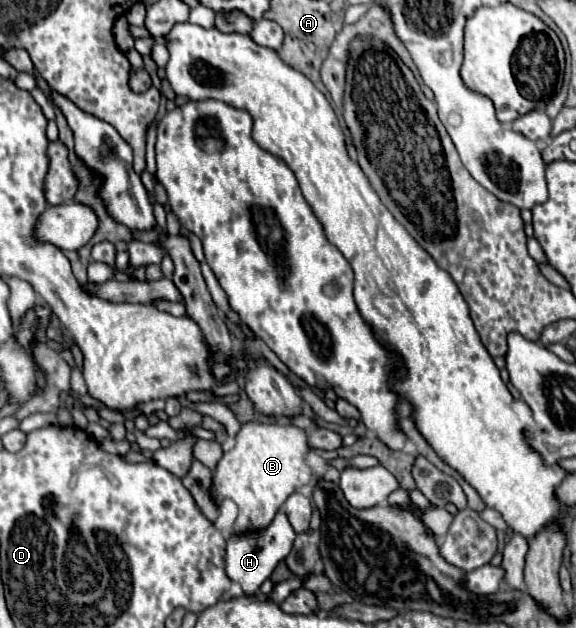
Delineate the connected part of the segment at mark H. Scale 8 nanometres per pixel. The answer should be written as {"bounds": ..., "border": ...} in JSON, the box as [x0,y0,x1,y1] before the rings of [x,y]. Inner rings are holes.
{"bounds":[225,511,295,595],"border":[[[279,511],[265,529],[249,529],[243,535],[231,535],[227,539],[227,561],[225,561],[225,571],[229,579],[239,583],[245,595],[255,595],[261,583],[273,573],[275,565],[289,555],[293,547],[293,539],[295,539],[295,531],[289,525],[287,515],[283,511]]]}

